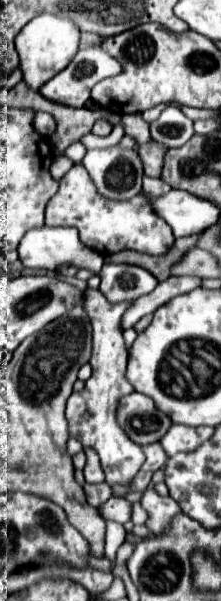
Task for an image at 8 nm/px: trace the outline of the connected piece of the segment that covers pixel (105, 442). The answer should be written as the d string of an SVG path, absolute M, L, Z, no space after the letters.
M88 288L84 292L84 304L82 304L82 308L88 314L90 324L92 324L92 358L90 358L92 376L86 380L84 390L72 392L72 396L68 398L68 404L66 404L66 420L68 420L68 432L70 432L70 436L78 438L84 448L92 448L100 456L100 464L102 464L102 470L106 474L106 482L108 484L126 484L126 482L130 482L136 476L136 472L140 470L142 462L144 462L142 446L138 446L136 442L132 442L128 438L128 434L118 424L120 398L124 398L126 394L134 392L134 388L130 386L130 382L126 382L126 376L124 376L124 372L126 372L126 360L128 360L128 348L126 348L126 342L124 342L122 316L126 314L126 310L130 306L132 306L132 300L124 300L124 302L112 304L110 300L102 298L102 292L100 290L90 290Z

